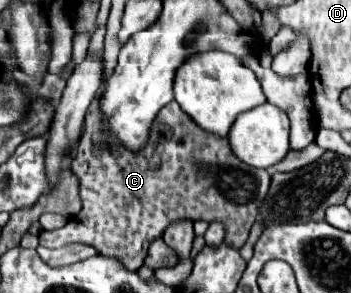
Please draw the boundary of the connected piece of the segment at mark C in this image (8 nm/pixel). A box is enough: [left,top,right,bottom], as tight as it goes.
[39,97,271,271]

